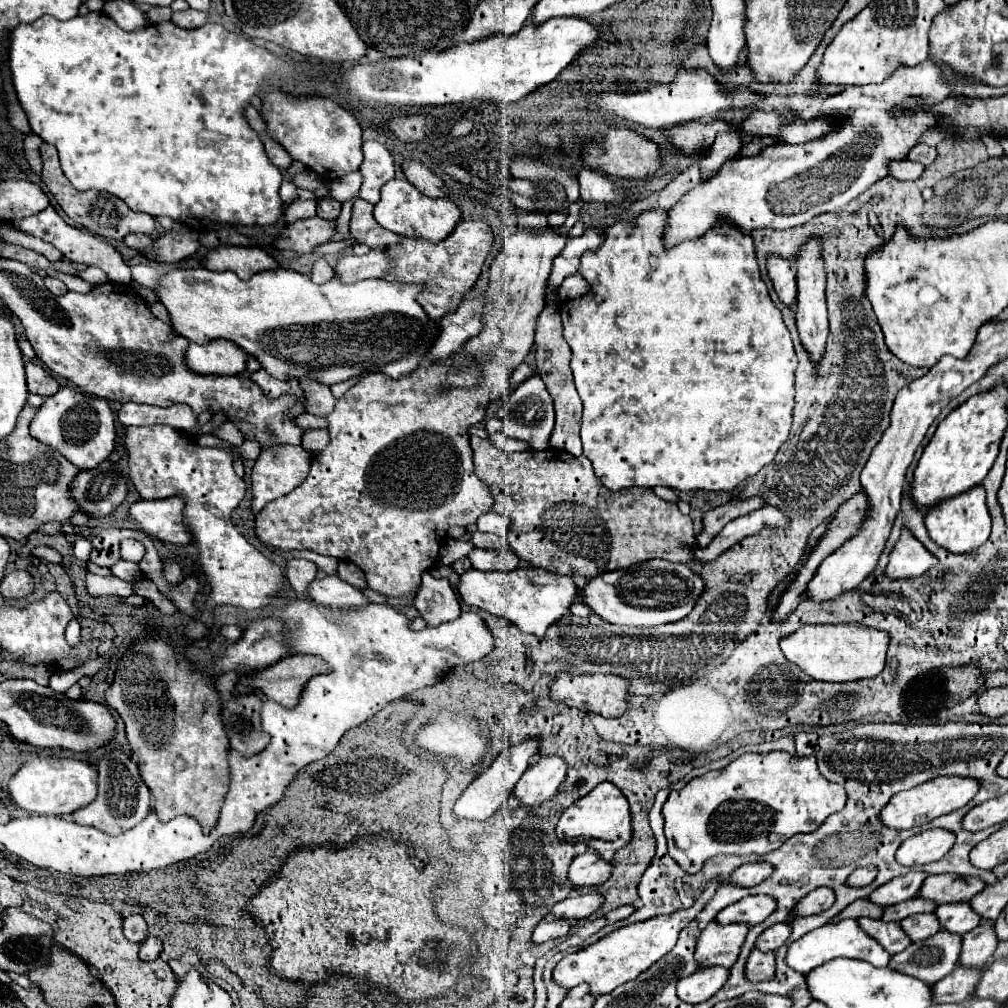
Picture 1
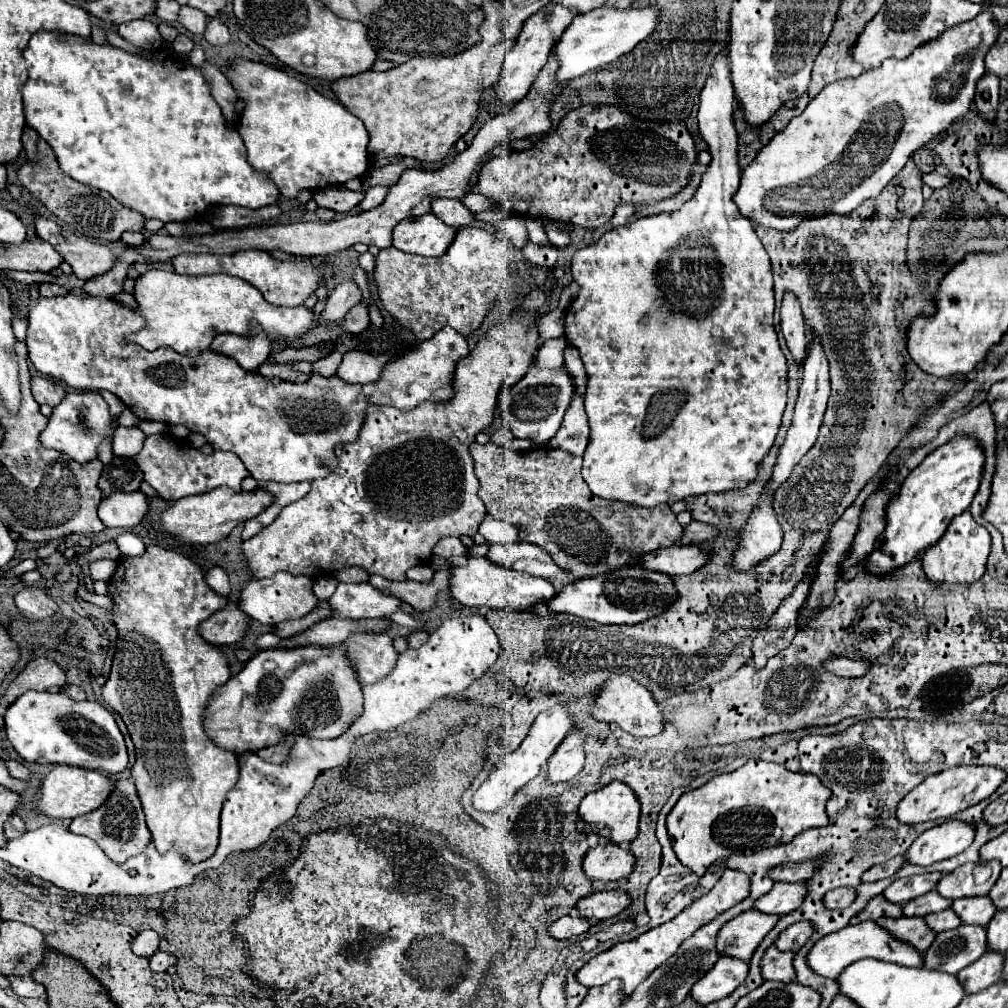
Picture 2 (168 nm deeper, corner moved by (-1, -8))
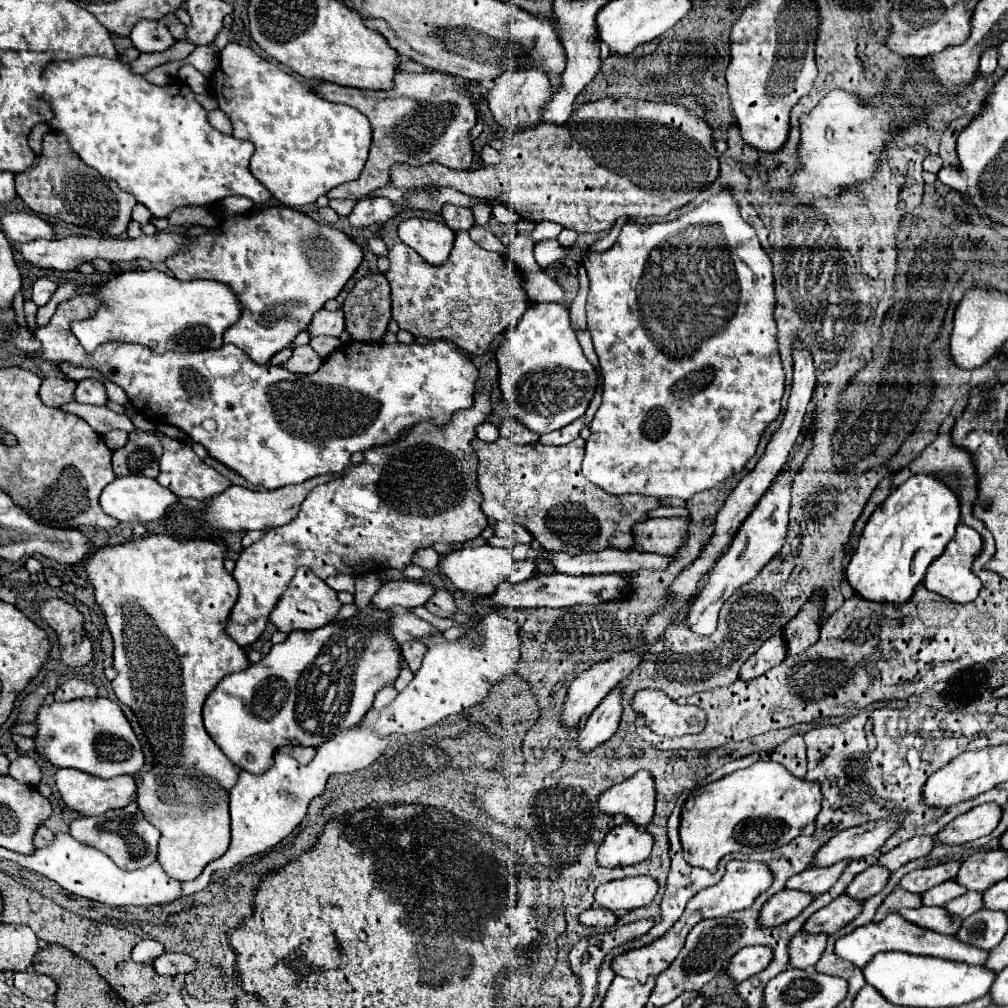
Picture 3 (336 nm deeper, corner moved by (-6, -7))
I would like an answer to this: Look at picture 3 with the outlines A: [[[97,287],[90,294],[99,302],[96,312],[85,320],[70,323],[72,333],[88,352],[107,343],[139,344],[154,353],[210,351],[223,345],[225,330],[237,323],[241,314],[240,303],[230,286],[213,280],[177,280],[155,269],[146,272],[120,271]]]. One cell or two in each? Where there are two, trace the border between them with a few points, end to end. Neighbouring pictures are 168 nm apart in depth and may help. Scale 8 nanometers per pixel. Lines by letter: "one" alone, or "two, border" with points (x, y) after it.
A: one

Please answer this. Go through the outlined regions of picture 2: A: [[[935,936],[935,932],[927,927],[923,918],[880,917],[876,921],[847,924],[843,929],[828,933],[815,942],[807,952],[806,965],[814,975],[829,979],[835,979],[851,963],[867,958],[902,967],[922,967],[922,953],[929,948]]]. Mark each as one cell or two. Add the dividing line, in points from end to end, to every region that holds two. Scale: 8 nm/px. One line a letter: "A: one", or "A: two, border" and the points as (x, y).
A: two, border (874, 922), (899, 941), (913, 946), (921, 954)

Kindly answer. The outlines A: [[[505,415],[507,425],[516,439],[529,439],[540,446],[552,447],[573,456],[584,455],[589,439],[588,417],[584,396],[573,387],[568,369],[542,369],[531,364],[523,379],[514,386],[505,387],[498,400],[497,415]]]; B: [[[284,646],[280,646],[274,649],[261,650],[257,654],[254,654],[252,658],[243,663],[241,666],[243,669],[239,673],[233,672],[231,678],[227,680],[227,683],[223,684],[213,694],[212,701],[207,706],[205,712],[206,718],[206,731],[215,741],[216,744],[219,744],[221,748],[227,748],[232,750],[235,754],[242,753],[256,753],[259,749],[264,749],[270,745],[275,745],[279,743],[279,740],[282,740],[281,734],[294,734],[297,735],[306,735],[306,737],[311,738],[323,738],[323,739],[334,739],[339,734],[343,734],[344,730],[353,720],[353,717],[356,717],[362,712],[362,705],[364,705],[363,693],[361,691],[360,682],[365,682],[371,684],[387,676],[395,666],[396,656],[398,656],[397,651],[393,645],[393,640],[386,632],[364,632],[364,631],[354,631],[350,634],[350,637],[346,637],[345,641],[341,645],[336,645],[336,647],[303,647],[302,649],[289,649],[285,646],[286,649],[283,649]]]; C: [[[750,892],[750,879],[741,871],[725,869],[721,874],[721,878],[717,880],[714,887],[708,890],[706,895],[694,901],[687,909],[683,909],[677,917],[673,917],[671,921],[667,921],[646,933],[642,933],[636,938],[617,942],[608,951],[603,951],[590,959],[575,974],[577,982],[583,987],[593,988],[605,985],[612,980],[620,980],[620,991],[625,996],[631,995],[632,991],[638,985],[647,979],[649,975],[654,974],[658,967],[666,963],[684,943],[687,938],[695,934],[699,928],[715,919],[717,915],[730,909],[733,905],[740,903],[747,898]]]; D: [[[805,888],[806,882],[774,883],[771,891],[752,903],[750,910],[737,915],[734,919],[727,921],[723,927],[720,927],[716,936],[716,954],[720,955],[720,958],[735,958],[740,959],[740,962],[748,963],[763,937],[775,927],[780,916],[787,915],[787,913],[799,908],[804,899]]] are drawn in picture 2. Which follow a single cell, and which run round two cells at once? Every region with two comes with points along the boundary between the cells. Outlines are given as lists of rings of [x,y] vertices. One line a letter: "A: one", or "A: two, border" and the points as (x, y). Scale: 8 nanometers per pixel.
A: two, border (573, 388), (562, 420), (547, 444)
B: two, border (342, 644), (346, 651), (346, 657), (355, 671), (355, 676), (360, 681)
C: one
D: two, border (750, 910), (759, 910), (763, 913), (779, 916)

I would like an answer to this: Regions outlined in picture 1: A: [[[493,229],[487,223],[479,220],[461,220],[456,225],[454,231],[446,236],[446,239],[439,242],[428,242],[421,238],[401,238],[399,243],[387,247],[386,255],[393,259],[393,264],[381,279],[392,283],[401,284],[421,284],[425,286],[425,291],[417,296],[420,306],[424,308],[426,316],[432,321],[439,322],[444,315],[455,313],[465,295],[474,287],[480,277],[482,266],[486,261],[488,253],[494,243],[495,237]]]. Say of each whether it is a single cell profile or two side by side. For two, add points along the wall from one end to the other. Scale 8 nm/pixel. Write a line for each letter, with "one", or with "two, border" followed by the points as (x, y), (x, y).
A: one

